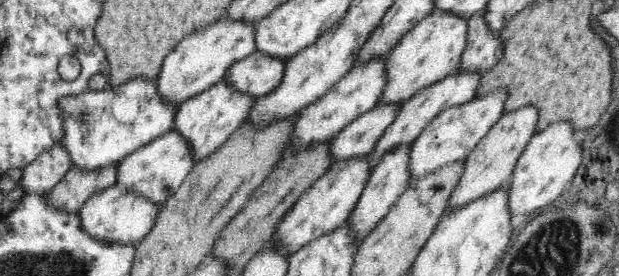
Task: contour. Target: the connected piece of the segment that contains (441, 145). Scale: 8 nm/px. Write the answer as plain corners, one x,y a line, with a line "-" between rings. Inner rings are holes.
505,88
489,93
481,98
452,106
439,113
412,142
408,152
408,174
411,180
437,171
449,164
463,161
477,146
477,143
489,132
489,129
503,116
506,101

